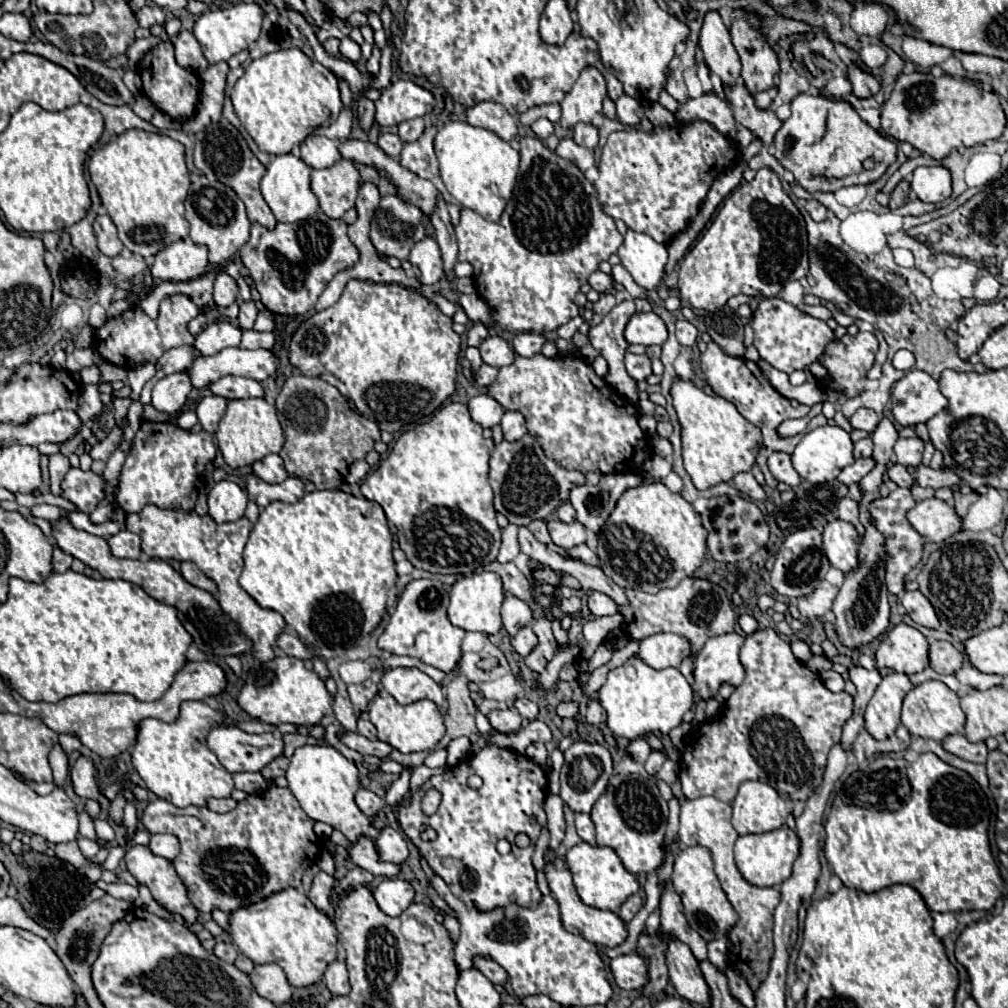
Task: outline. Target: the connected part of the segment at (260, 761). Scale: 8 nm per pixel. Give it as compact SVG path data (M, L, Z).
M215 727L207 737L207 745L229 773L261 771L283 753L279 733L251 735L239 727Z

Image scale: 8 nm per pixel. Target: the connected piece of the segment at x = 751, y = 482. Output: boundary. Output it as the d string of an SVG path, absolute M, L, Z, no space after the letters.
M737 473L731 481L733 481L733 485L735 485L741 493L745 493L747 497L751 497L753 501L765 501L765 491L763 491L763 487L755 481L755 477L753 477L751 473Z

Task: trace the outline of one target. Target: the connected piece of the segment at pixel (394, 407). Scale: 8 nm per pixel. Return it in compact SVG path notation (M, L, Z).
M351 279L335 305L313 313L295 329L289 363L307 377L319 377L335 385L357 413L373 419L379 429L397 433L429 417L455 391L459 351L461 339L453 331L453 319L443 315L431 299L399 283Z

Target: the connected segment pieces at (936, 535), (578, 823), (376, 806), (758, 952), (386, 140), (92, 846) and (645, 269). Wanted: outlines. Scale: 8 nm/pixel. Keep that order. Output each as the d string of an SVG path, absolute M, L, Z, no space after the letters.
M935 497L917 503L907 513L907 519L911 527L929 543L941 543L961 529L961 519L955 509Z
M577 813L575 815L575 827L577 827L577 835L589 843L589 845L595 845L595 827L593 827L593 821L587 813Z
M363 787L355 793L355 803L361 809L361 813L367 817L373 817L385 805L385 801L381 797L377 797L373 791L363 789Z
M699 797L693 801L681 803L681 827L679 827L679 841L687 847L703 845L711 851L715 873L727 893L733 909L739 915L739 921L729 933L731 949L729 949L729 967L741 971L745 975L751 989L757 989L757 983L765 979L769 971L769 961L773 955L773 911L781 899L779 891L771 887L755 887L743 879L739 873L735 859L733 859L733 845L737 841L737 831L731 825L731 805L719 801L717 797Z
M383 133L379 135L379 141L377 145L393 159L399 159L401 155L401 149L403 149L403 141L399 139L399 135L393 135L393 133Z
M79 837L77 843L79 843L79 849L81 849L81 853L83 853L85 857L95 857L95 855L99 853L99 845L97 845L95 841L91 841L91 839Z
M627 229L617 255L637 285L643 289L657 289L661 285L667 263L667 249L663 243L657 243L645 233Z

